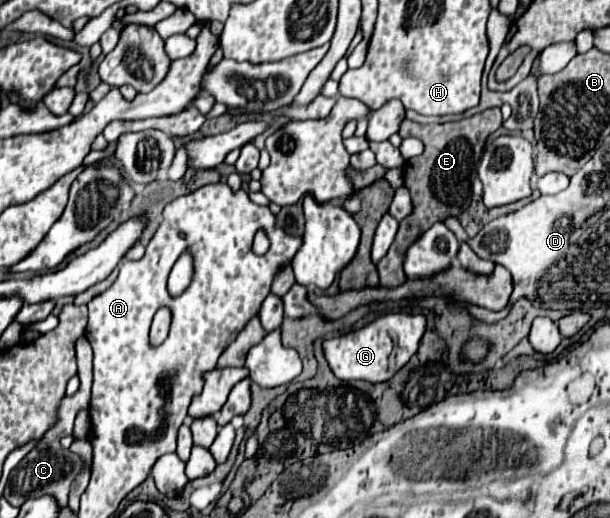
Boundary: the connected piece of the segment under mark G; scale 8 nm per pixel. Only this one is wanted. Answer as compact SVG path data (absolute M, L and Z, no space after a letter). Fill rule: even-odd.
M384 313L372 319L362 329L326 339L322 343L324 359L332 373L342 381L362 379L370 383L382 383L394 377L418 351L418 343L426 331L426 317L424 315L410 315L410 313ZM394 355L394 359L390 359Z

